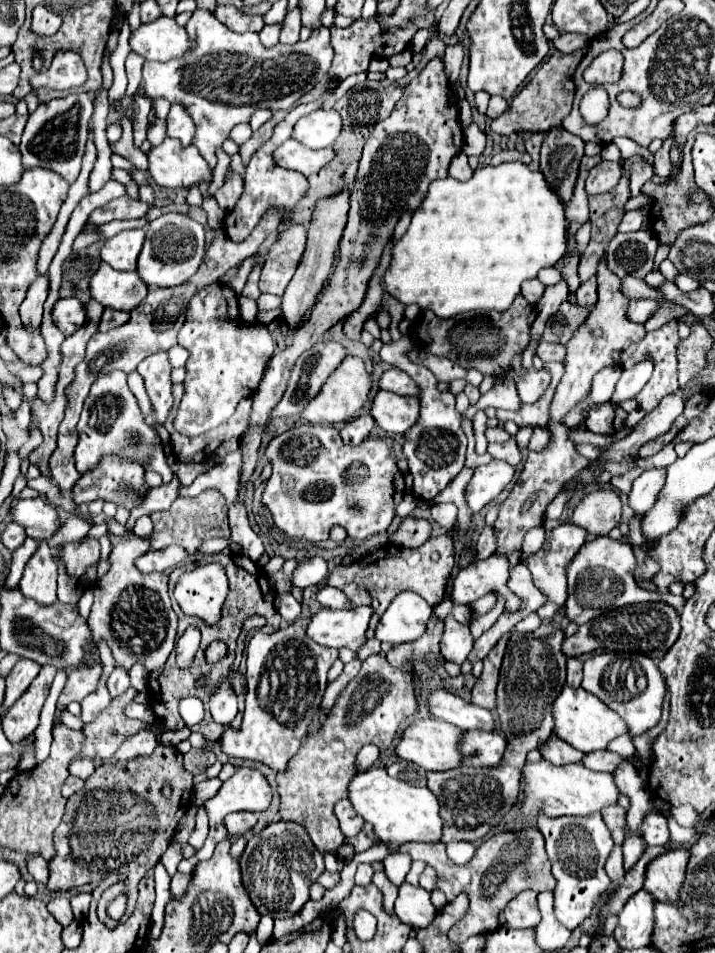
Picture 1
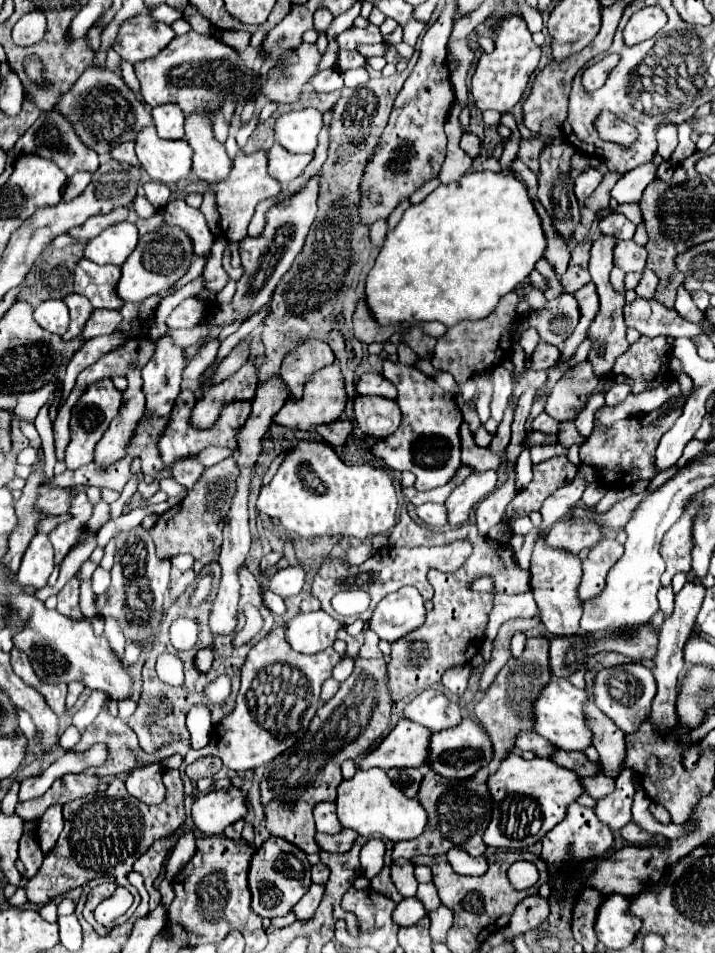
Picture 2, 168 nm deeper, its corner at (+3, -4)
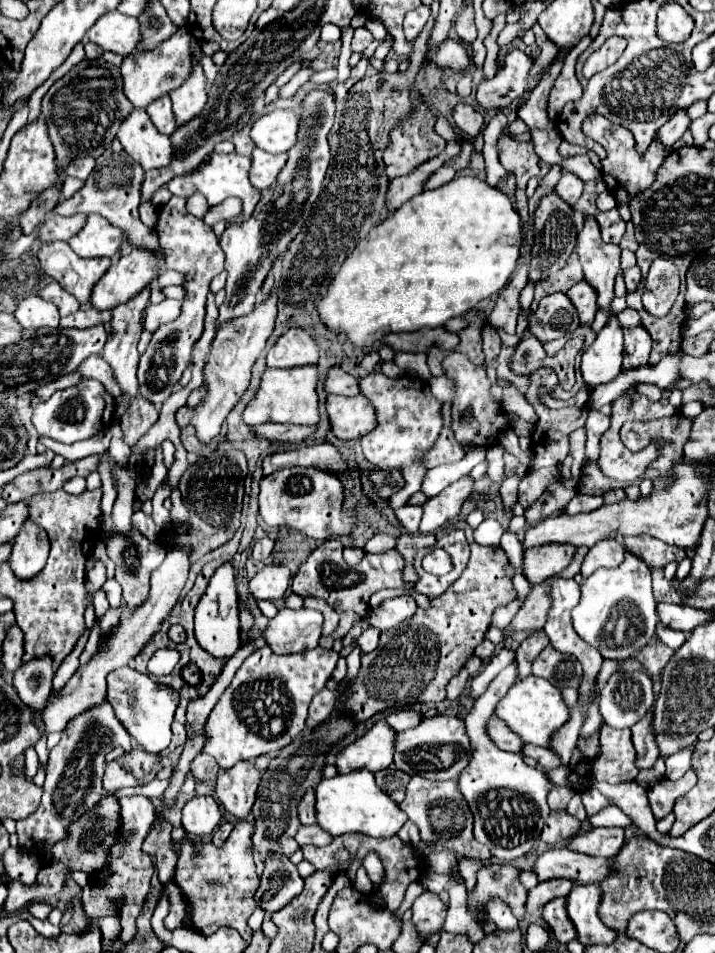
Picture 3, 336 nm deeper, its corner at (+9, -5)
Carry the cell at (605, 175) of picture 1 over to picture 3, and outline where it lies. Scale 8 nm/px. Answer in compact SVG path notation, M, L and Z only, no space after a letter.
M565 172L563 176L561 176L561 180L557 182L557 186L555 186L555 192L567 202L567 204L575 204L577 200L579 200L579 196L583 194L583 180L579 180L579 178L575 178L575 174L571 174L571 172Z

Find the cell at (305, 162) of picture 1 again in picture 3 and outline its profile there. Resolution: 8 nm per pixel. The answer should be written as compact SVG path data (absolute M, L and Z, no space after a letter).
M255 148L251 160L253 160L253 166L251 166L249 178L257 190L265 190L277 180L281 168L287 162L287 154L269 154L261 148Z

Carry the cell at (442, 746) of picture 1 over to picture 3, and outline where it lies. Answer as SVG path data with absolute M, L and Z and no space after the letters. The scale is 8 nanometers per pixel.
M377 722L363 738L349 744L337 756L337 768L341 774L349 774L355 770L371 770L379 772L393 764L397 732L387 722Z

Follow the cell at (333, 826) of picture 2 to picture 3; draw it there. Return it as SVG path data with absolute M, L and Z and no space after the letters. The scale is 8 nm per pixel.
M309 790L299 806L299 818L303 824L317 824L317 810L315 810L315 792Z

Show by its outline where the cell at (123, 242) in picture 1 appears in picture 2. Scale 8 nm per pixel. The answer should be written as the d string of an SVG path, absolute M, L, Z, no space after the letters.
M131 221L107 227L85 245L85 257L99 265L123 265L137 245L137 227Z

